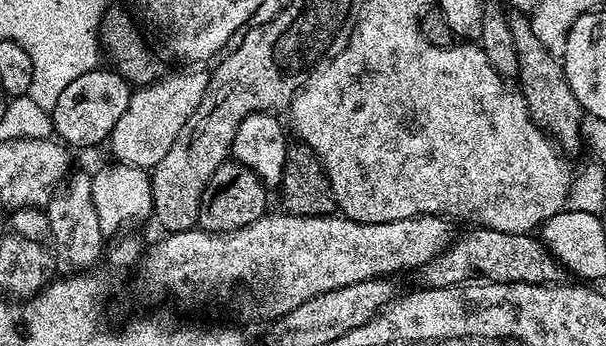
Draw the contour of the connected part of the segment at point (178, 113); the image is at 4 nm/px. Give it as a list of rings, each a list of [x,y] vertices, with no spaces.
[[[175,72],[172,76],[164,75],[152,84],[136,87],[129,98],[129,106],[125,106],[125,114],[117,118],[117,126],[113,126],[109,137],[111,152],[121,164],[134,164],[137,168],[154,169],[165,154],[169,154],[169,146],[181,134],[181,126],[189,122],[189,114],[201,106],[201,98],[205,98],[210,75],[203,72]]]

